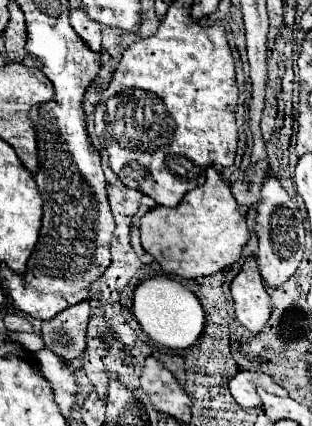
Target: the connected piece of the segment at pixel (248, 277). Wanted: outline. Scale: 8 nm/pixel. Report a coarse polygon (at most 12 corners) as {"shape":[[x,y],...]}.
{"shape":[[256,258],[232,280],[236,318],[258,334],[270,318],[270,298]]}

